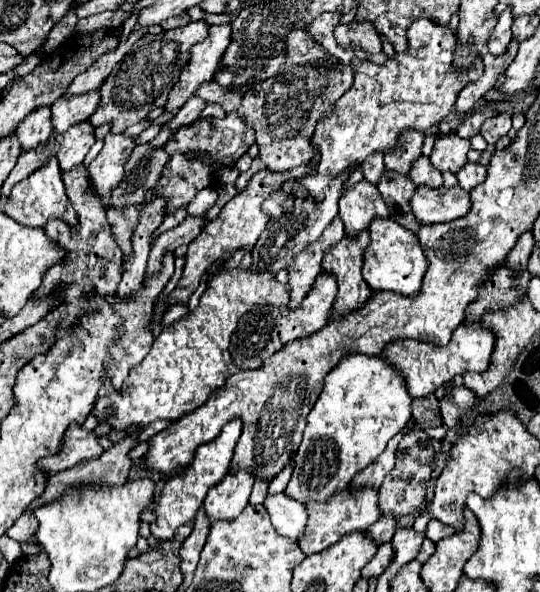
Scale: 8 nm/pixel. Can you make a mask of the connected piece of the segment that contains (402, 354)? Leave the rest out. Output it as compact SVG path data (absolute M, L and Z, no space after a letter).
M462 322L460 328L454 330L454 336L450 338L450 344L436 346L426 344L418 340L396 340L396 344L390 344L390 348L384 348L382 356L392 362L404 376L408 394L412 398L434 394L434 390L446 382L450 382L456 374L462 372L484 372L490 364L490 356L494 350L494 332L492 328L486 328L482 322Z

